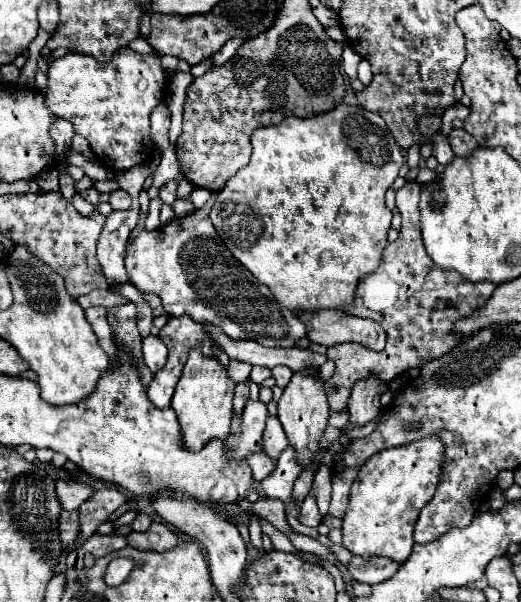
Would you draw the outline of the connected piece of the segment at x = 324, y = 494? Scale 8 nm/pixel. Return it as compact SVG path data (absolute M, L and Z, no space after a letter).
M325 463L319 467L319 473L315 473L315 481L313 481L311 491L319 501L321 517L325 517L327 509L329 509L329 499L331 499L331 477L329 477L329 467Z

